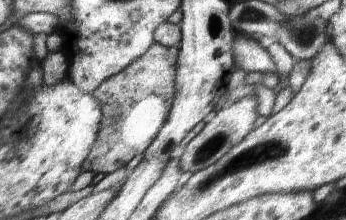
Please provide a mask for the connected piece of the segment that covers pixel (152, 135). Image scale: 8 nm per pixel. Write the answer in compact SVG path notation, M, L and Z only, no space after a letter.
M156 43L143 58L109 78L96 90L95 98L104 110L104 125L93 152L84 164L84 172L93 171L101 177L127 166L139 154L146 154L169 120L178 64L177 48Z

